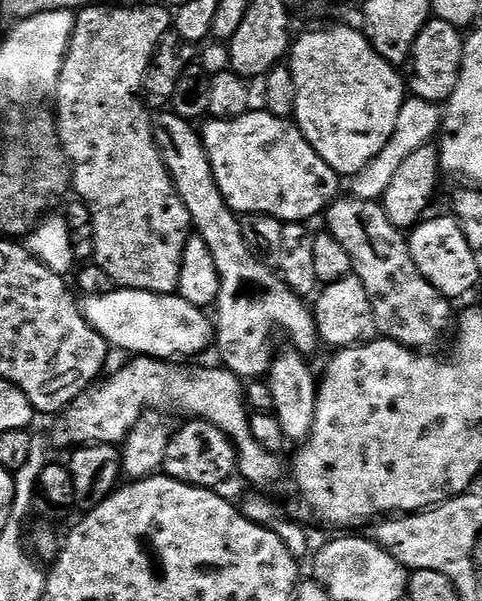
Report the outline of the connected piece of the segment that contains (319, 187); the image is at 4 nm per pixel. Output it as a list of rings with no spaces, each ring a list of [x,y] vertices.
[[[248,111],[245,115],[241,115],[233,121],[217,121],[214,119],[208,120],[207,126],[202,126],[201,136],[203,139],[203,145],[207,148],[207,154],[209,155],[209,163],[213,167],[213,175],[217,179],[217,187],[221,191],[221,195],[225,199],[225,203],[232,211],[237,215],[250,215],[256,213],[257,215],[269,215],[270,217],[276,217],[279,221],[284,223],[307,223],[310,222],[310,217],[326,214],[326,211],[332,203],[340,196],[341,190],[339,190],[339,184],[341,184],[341,178],[339,174],[333,171],[333,167],[329,167],[329,163],[325,163],[325,159],[321,159],[321,155],[317,155],[317,151],[313,151],[313,147],[305,139],[305,135],[299,130],[298,125],[294,120],[286,117],[275,117],[273,114],[266,111]]]

